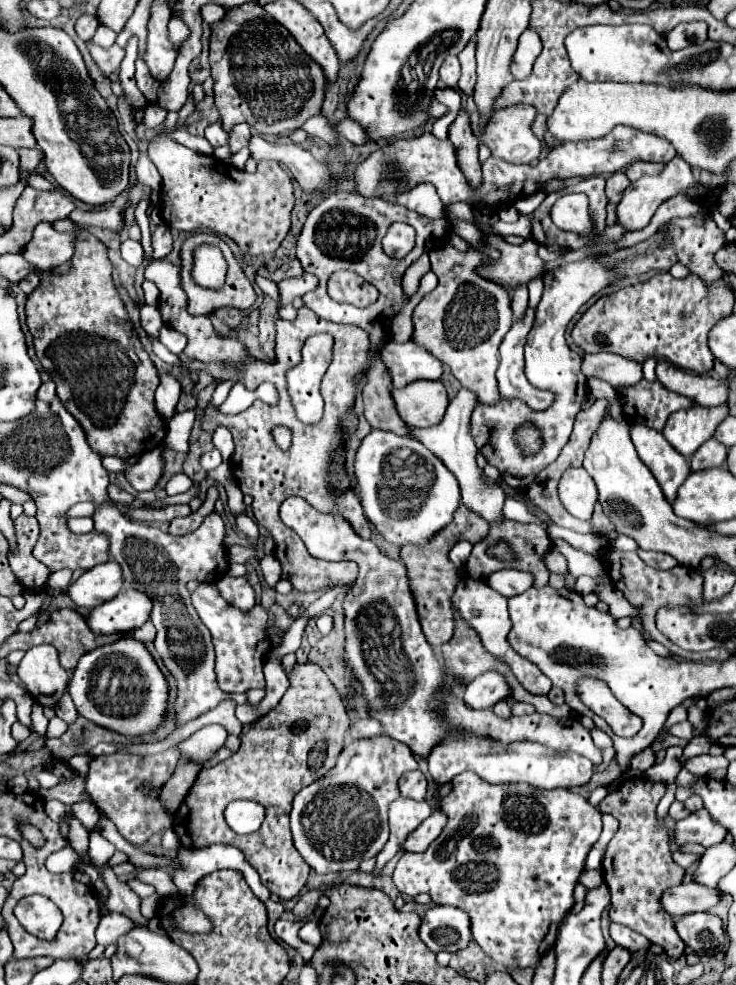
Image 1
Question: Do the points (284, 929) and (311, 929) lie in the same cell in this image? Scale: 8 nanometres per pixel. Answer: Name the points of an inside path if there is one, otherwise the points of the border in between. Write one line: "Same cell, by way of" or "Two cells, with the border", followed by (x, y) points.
Two cells, with the border (301, 928), (299, 930), (299, 936), (302, 938), (302, 941), (304, 941), (304, 943), (310, 944), (312, 947), (315, 948)

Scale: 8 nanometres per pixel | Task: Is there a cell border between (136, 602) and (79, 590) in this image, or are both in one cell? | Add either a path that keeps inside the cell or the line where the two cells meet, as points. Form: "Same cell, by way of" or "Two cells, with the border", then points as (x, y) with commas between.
Two cells, with the border (92, 610), (93, 608), (102, 605), (102, 603), (106, 603), (106, 601), (114, 599), (114, 597), (123, 592), (123, 590), (126, 587)

